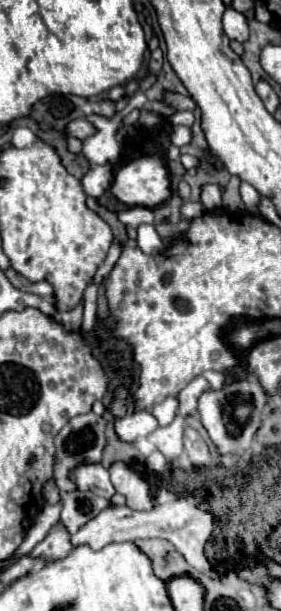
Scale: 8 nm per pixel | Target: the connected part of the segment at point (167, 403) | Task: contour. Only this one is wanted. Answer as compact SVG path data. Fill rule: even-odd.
M166 397L162 403L154 405L150 413L156 417L158 425L168 425L168 423L172 423L176 411L178 411L178 399L176 397Z

